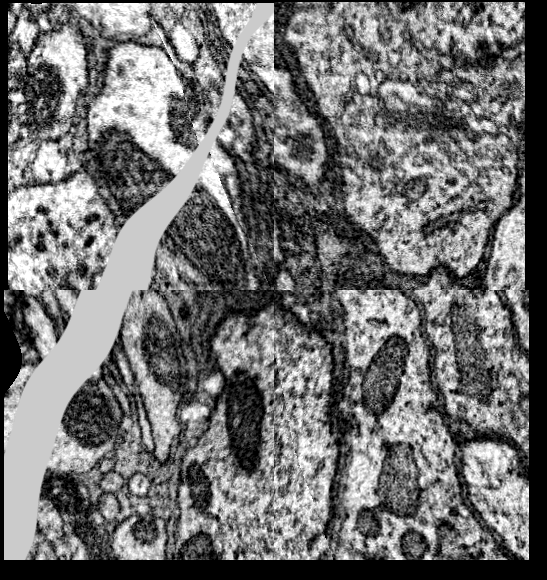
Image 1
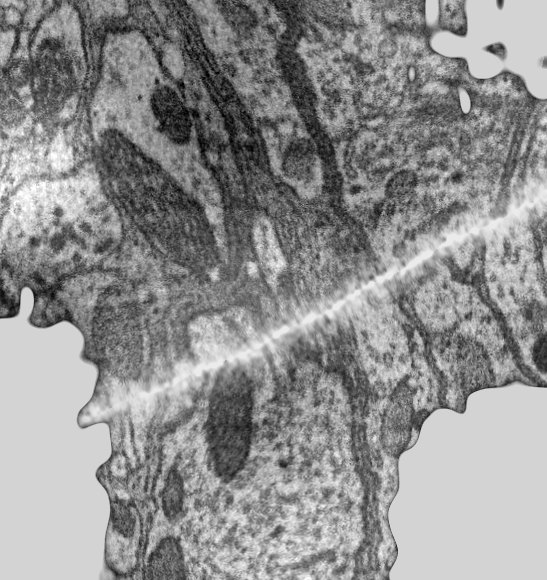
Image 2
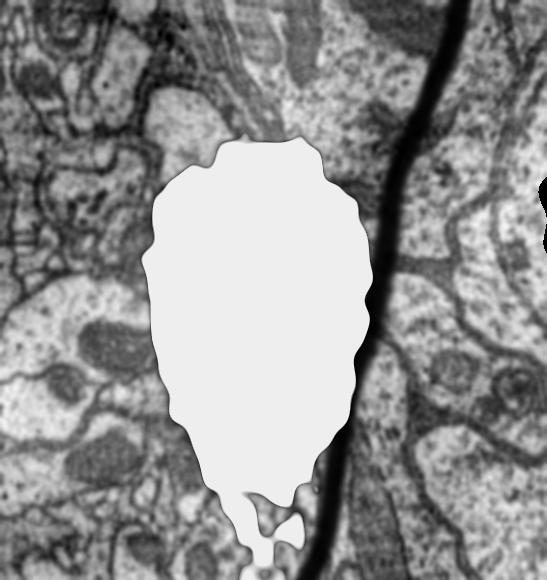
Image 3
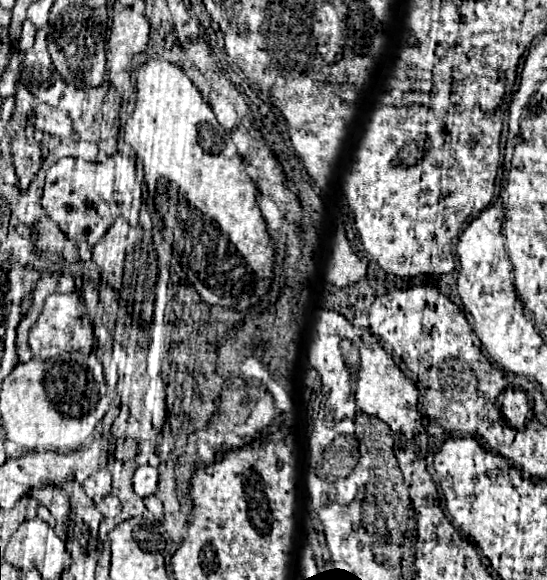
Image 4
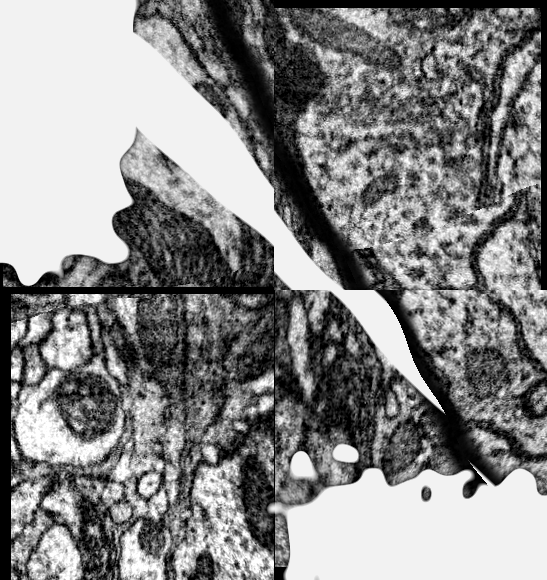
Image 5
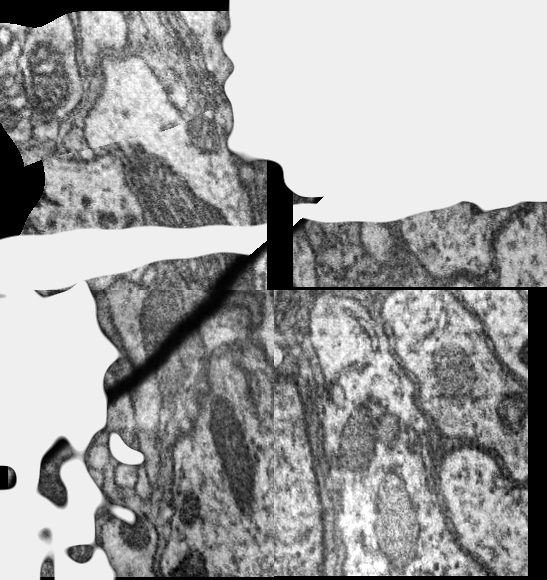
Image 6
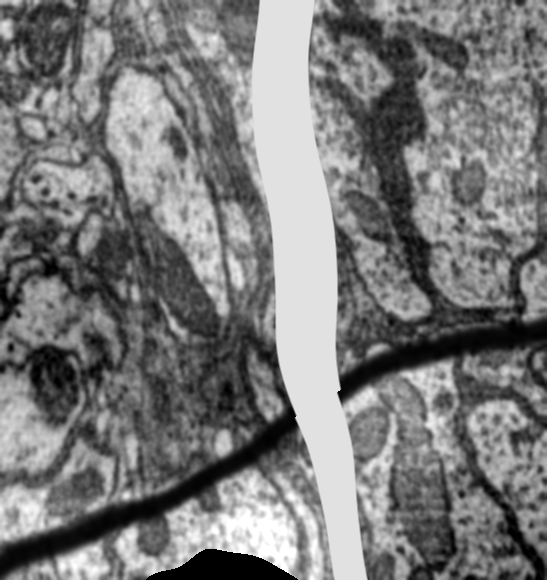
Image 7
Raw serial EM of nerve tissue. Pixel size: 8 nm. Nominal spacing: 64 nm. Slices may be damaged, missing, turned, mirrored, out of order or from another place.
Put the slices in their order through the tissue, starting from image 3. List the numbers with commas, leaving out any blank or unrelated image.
3, 7, 4, 5, 6, 2, 1

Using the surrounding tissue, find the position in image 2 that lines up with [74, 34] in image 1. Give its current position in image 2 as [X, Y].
[73, 20]

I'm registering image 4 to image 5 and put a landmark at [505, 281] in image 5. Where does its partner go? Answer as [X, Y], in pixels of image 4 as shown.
[475, 266]

